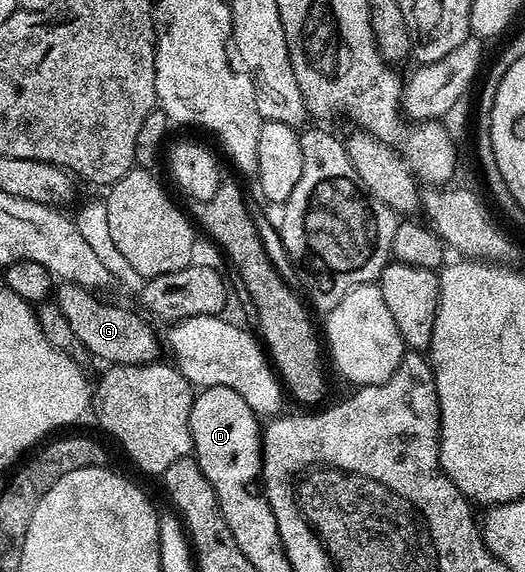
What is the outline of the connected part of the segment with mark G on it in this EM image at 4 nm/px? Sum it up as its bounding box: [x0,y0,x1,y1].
[55,282,163,365]

